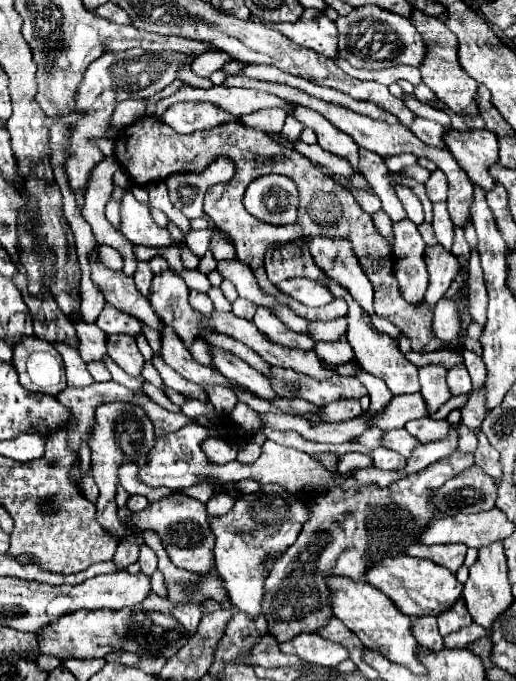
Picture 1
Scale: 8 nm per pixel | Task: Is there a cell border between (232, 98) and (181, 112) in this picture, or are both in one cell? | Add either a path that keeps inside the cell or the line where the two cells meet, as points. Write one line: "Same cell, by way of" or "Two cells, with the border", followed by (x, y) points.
Two cells, with the border (161, 119), (164, 111), (170, 105), (188, 101), (213, 103), (222, 111), (225, 111), (225, 114), (239, 117)

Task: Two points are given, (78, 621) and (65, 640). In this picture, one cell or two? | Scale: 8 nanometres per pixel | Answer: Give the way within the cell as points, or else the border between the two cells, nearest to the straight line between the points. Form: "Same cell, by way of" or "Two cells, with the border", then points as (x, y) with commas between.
Same cell, by way of (65, 638)

